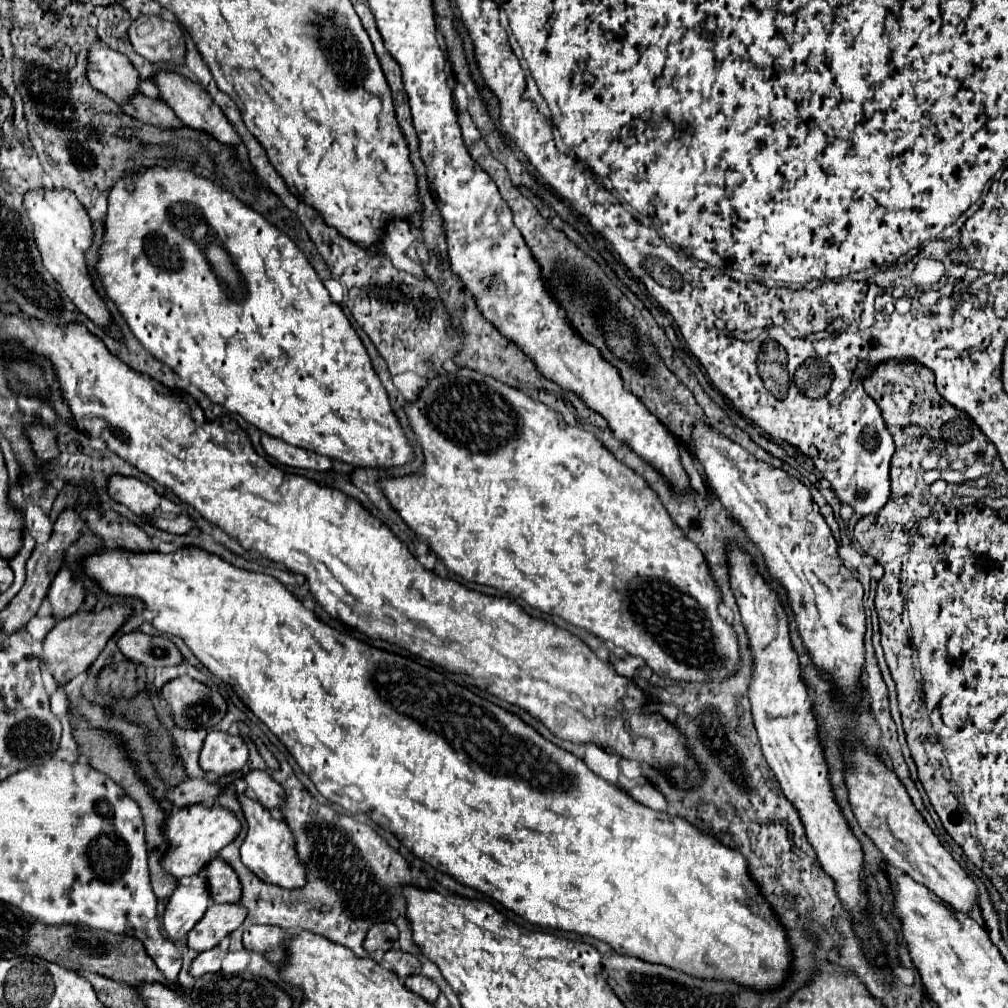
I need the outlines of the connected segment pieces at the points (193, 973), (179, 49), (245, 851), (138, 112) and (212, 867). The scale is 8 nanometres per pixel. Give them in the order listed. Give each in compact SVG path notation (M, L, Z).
M214 947L214 949L208 949L208 951L202 951L200 955L194 957L192 965L190 965L190 977L198 979L206 973L216 973L220 969L220 961L224 957L224 951L220 947Z
M140 15L132 21L128 29L128 39L136 53L140 53L150 63L182 63L184 59L184 37L176 23L164 21L160 15Z
M238 793L240 807L244 811L246 823L248 823L248 835L240 847L242 863L256 873L262 881L284 885L286 889L296 889L304 885L304 865L296 861L296 851L292 849L292 833L284 819L272 819L268 809L264 809L256 799L246 797L244 793Z
M142 93L128 97L124 101L124 105L120 105L120 107L124 113L128 113L140 121L146 121L150 125L156 125L156 127L178 127L180 125L178 117L164 101L150 99Z
M212 859L200 871L202 877L204 877L204 871L206 871L208 897L212 903L236 903L240 899L240 881L226 861Z

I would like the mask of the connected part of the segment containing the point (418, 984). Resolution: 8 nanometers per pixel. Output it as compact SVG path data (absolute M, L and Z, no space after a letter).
M410 975L410 977L406 977L404 985L406 985L410 991L414 991L416 995L424 997L426 1001L430 1001L430 1003L434 1003L436 997L438 997L438 993L440 993L438 987L436 987L430 979L426 979L424 975Z

